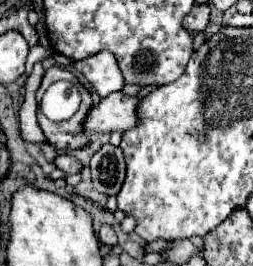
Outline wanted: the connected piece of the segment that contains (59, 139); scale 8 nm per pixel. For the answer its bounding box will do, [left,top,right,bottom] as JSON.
[37,85,93,151]

